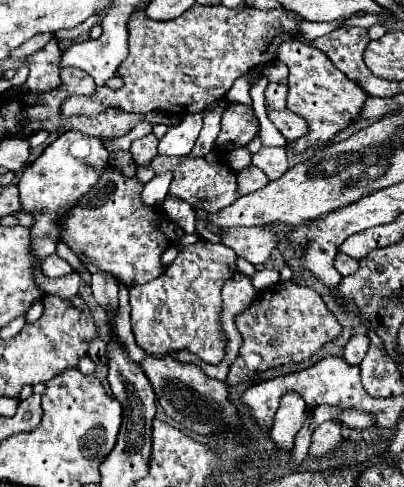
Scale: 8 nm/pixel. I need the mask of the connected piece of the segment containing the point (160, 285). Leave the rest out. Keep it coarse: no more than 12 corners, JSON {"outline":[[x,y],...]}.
{"outline":[[198,239],[130,289],[136,343],[220,363],[226,245]]}

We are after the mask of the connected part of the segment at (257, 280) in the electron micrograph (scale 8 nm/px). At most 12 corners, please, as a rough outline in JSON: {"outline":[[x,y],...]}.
{"outline":[[262,269],[254,273],[256,291],[278,283],[278,271]]}

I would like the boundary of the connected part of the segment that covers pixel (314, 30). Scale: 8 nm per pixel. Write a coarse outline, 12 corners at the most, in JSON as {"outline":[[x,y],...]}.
{"outline":[[348,18],[332,22],[299,22],[308,41],[334,31]]}

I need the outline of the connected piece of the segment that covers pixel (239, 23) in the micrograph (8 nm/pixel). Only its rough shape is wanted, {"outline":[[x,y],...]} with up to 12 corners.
{"outline":[[134,11],[124,87],[64,115],[200,113],[302,41],[294,13]]}

